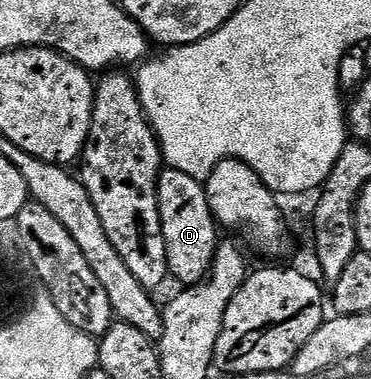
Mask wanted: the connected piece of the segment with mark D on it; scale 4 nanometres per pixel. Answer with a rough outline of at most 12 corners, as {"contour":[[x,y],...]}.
{"contour":[[158,175],[167,273],[210,275],[220,228],[203,181]]}

